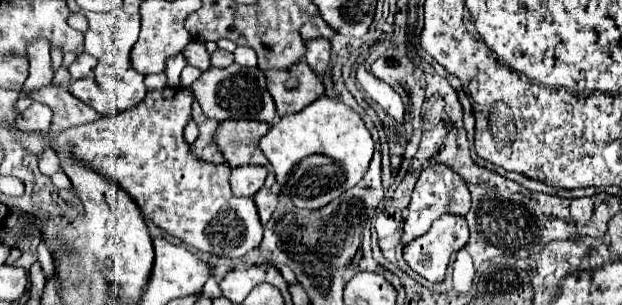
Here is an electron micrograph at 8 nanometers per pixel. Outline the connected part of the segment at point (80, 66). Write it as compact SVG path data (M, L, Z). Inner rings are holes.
M81 53L81 55L77 55L77 59L71 63L69 73L71 73L73 79L83 79L83 77L89 77L89 75L93 73L95 65L97 65L97 59L95 59L95 57L91 57L89 53Z

